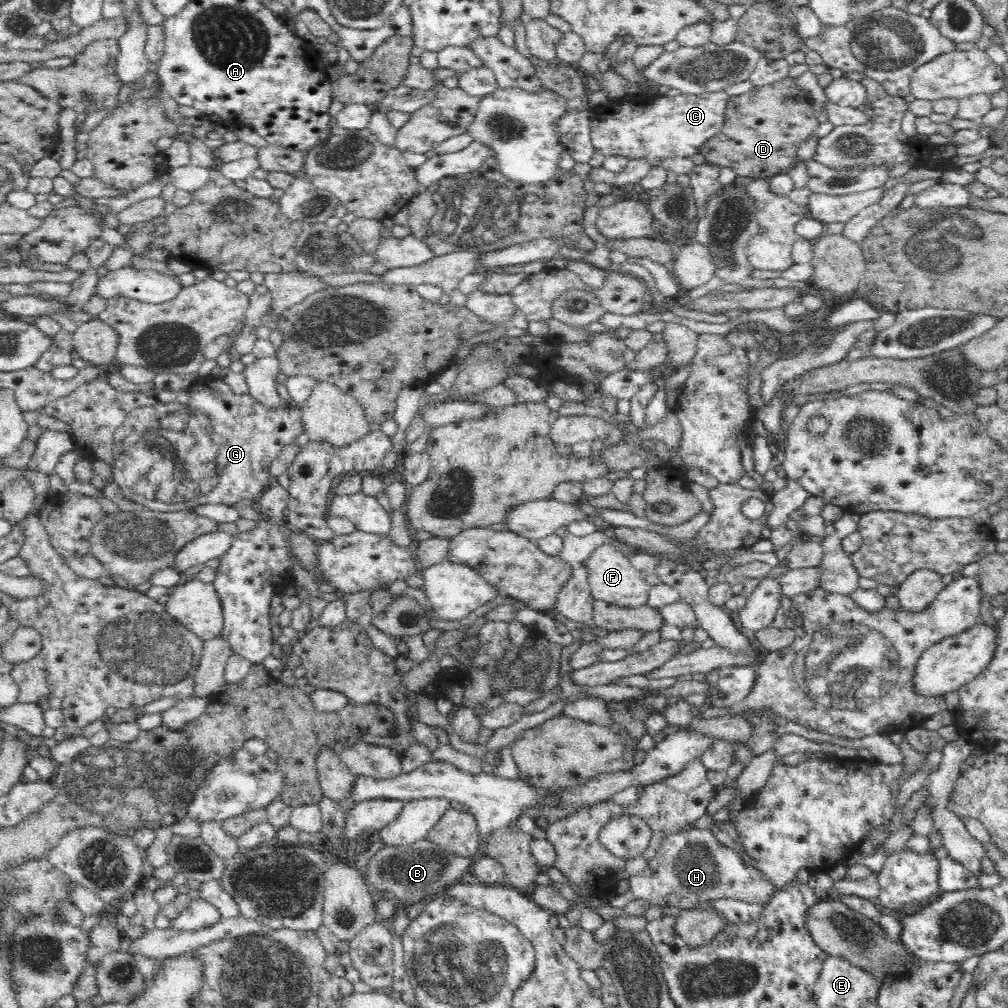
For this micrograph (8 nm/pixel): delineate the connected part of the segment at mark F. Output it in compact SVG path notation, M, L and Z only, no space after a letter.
M604 543L596 547L592 554L585 558L587 581L591 586L594 600L618 603L624 606L644 606L647 604L650 586L644 581L644 573L637 570L631 563L629 553L617 543Z

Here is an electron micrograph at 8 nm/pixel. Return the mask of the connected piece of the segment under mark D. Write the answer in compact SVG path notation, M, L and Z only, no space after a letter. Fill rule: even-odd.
M786 77L766 86L754 87L746 94L731 96L728 101L726 118L722 130L715 137L708 139L700 148L706 162L732 168L737 176L750 176L755 179L770 180L775 175L787 172L799 160L796 156L800 144L815 137L820 124L810 100L808 90L796 83L796 78Z

